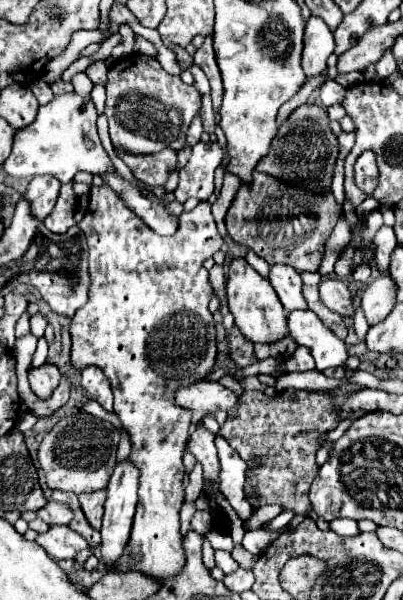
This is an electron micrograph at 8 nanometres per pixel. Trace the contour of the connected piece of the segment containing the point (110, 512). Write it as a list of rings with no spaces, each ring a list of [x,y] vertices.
[[[127,457],[125,461],[117,463],[109,485],[107,485],[107,501],[105,501],[105,515],[103,515],[103,527],[101,527],[101,555],[105,565],[113,565],[115,559],[121,555],[125,543],[129,541],[129,531],[137,507],[137,487],[139,487],[139,477],[141,471],[133,467],[131,459]]]

